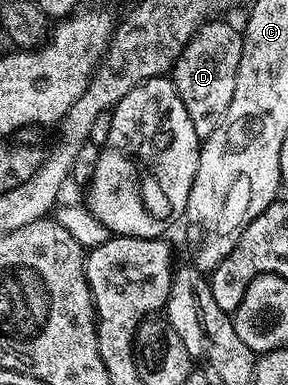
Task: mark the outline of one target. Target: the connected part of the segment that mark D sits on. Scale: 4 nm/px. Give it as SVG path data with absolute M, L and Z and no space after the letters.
M214 18L202 25L184 50L180 58L174 63L172 69L172 79L184 106L188 110L188 118L192 118L192 126L196 130L199 138L205 138L220 126L220 118L228 110L228 102L232 102L232 90L236 90L236 78L238 77L238 67L240 66L240 54L242 53L242 33L230 24L221 24L221 19Z

